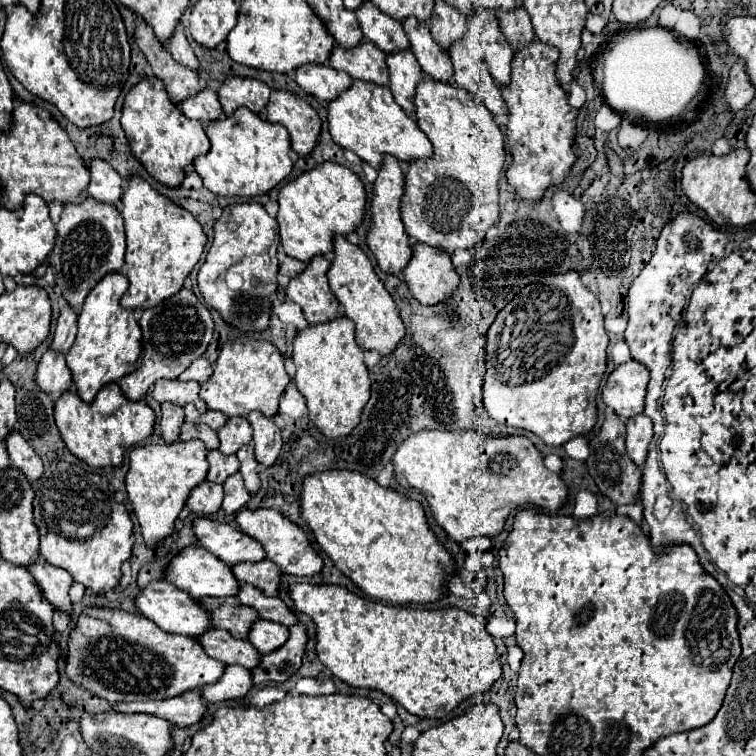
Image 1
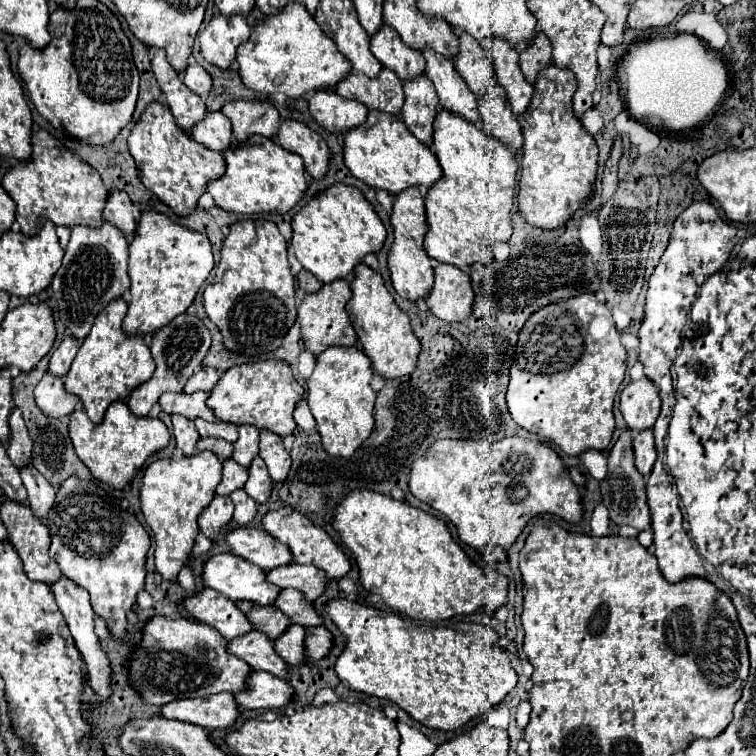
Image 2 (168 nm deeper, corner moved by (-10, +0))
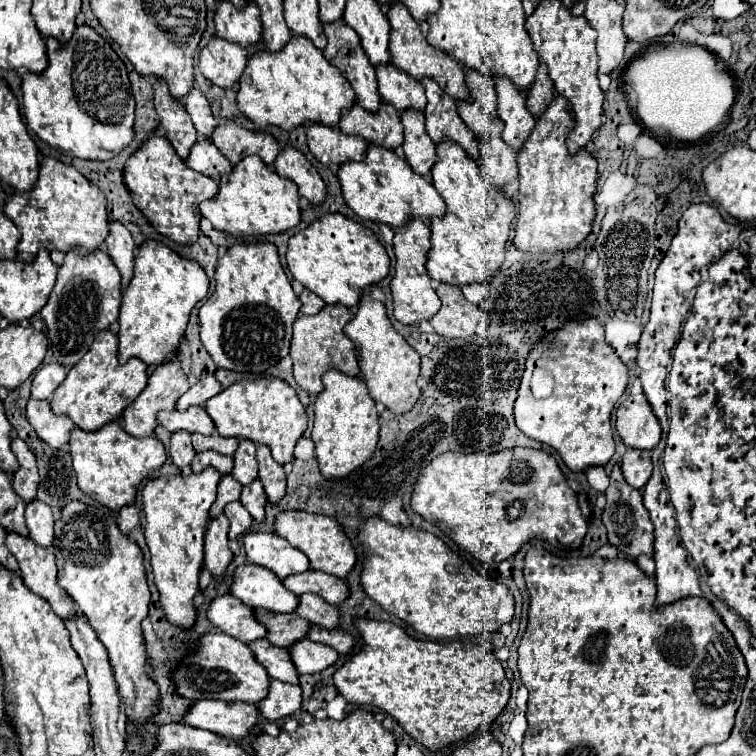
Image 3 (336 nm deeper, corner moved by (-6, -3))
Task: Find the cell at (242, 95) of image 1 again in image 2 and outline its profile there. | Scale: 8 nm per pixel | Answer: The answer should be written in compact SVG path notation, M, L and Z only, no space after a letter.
M229 101L223 105L221 113L229 117L233 137L239 143L245 143L251 135L275 139L279 129L279 113L269 101Z

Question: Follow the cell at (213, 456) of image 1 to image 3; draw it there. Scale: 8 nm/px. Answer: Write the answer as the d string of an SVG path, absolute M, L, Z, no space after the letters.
M225 474L219 482L219 490L217 490L217 500L213 502L211 506L211 516L217 516L223 512L223 506L227 502L233 502L233 500L239 500L239 494L241 494L241 484L231 476L231 474Z

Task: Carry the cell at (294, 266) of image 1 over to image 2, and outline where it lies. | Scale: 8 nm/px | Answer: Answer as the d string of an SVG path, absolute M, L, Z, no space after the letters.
M305 269L299 271L297 279L299 279L299 287L301 287L305 293L315 293L315 291L319 291L319 289L323 287L323 285L321 285L309 271L305 271Z

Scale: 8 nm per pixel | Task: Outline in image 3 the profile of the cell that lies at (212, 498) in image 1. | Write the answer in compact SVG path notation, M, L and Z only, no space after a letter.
M219 514L209 520L207 532L205 532L205 568L213 576L223 576L227 564L233 558L233 552L229 550L229 520L225 514Z

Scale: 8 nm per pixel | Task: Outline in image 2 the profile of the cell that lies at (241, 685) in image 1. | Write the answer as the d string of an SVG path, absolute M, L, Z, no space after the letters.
M253 671L249 677L249 689L237 693L235 699L245 709L281 709L285 707L295 689L287 679L279 679L267 671Z

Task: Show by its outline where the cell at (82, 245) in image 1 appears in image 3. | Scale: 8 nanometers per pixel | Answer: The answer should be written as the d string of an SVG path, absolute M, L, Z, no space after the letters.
M71 248L65 254L63 266L59 268L55 288L53 288L47 304L41 310L41 318L45 320L47 330L49 330L47 336L49 336L55 360L61 362L63 366L73 366L83 356L83 352L87 352L95 332L107 328L113 320L117 320L119 306L121 306L121 274L119 274L119 268L115 266L115 262L111 260L109 252L97 248L95 252L83 254L79 248Z

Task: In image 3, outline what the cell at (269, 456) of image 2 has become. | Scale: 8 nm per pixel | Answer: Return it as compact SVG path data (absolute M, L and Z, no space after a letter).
M263 444L257 446L257 462L259 462L259 480L263 482L263 488L265 488L269 502L279 502L285 494L285 470L283 470L283 466L273 460L271 450Z

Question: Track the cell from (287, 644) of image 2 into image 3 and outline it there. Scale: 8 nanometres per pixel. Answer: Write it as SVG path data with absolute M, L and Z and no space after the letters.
M307 638L293 644L289 648L289 654L291 654L291 660L293 660L299 674L321 672L321 670L329 668L339 658L339 654L333 648L323 646L323 644L315 644Z

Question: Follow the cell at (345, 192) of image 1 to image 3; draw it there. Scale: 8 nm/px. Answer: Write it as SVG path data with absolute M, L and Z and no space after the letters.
M335 212L325 214L289 238L287 266L293 278L323 298L325 304L345 304L351 308L371 284L387 276L389 256L373 230Z

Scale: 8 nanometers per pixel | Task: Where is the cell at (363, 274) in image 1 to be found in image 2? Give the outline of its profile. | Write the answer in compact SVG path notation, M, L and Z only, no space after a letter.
M359 265L355 269L355 279L351 281L351 291L353 297L347 303L347 313L365 355L371 359L375 373L383 379L399 379L411 375L417 369L421 343L411 331L409 317L395 305L391 293L385 289L381 275L367 265Z

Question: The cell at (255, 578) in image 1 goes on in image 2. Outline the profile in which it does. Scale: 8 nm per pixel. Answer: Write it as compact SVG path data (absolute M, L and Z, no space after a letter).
M291 563L285 567L277 567L267 573L267 581L281 589L297 589L305 595L307 601L315 601L327 589L327 575L315 565Z

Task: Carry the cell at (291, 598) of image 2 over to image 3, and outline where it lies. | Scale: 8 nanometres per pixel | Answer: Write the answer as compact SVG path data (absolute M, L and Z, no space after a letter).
M301 594L295 614L299 618L305 618L311 624L317 624L323 628L337 626L337 606L327 604L321 596L315 596L315 594Z

